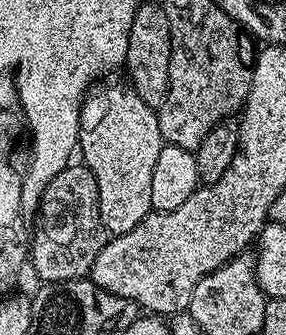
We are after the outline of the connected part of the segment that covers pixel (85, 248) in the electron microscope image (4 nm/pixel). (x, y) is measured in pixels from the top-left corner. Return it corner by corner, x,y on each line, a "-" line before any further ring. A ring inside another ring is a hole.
71,163
63,171
59,171
59,175
55,175
55,179
51,179
51,183
47,183
47,187
43,191
43,199
37,208
37,215
35,218
36,224
42,225
45,230
42,231
41,237
37,237
31,241
31,269
37,272
38,282
48,283
54,285
55,283
63,283
64,281
80,281
90,276
95,259
99,259
99,251
103,251
107,240
107,230
101,212
99,211
99,187
95,183
95,175
91,175
91,171
83,163

